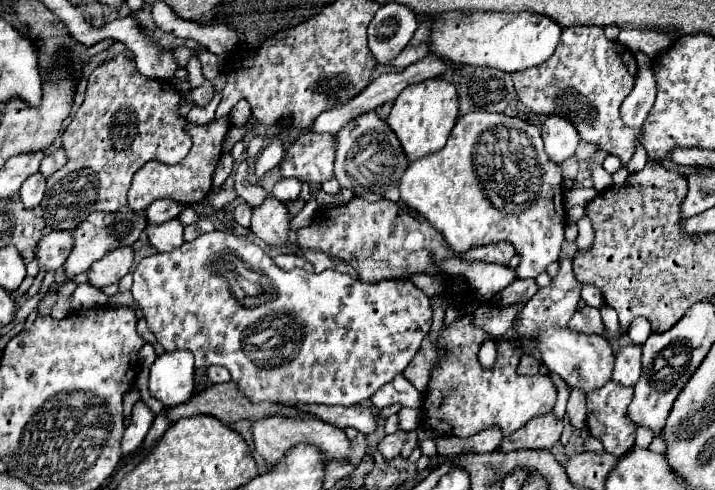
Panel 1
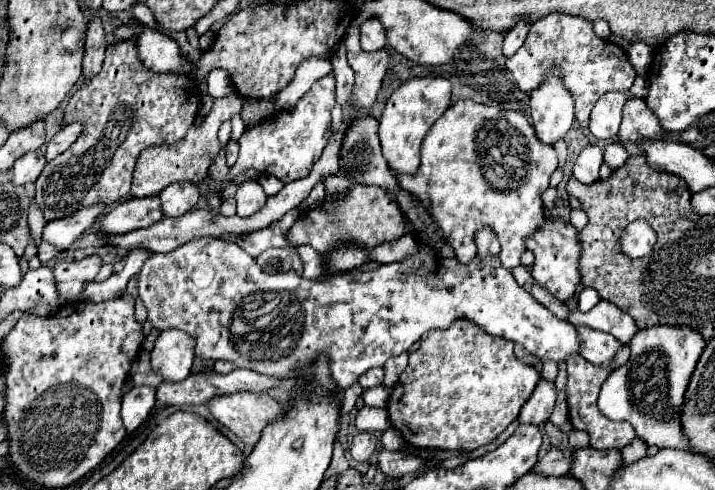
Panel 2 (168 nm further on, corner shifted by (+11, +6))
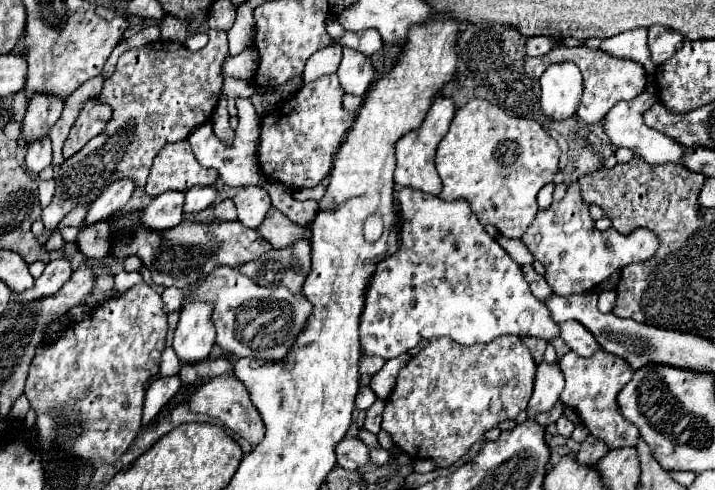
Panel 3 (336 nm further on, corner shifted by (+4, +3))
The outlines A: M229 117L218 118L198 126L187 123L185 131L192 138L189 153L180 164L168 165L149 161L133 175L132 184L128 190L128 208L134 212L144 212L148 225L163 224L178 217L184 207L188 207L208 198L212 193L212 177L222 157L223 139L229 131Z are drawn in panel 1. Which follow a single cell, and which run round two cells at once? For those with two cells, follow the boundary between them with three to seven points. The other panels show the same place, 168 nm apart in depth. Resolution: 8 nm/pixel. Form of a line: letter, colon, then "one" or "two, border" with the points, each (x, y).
A: two, border (184, 206), (173, 199), (160, 198), (155, 199), (144, 211)

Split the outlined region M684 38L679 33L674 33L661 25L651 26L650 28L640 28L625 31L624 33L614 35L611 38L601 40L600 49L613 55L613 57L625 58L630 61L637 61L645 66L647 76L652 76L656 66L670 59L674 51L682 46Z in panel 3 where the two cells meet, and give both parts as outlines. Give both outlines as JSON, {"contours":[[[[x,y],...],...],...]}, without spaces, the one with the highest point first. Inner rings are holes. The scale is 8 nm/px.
{"contours":[[[[661,25],[648,28],[647,45],[650,62],[656,66],[670,59],[674,51],[682,46],[684,38],[679,33],[674,33]]],[[[648,28],[633,29],[601,40],[600,49],[613,55],[637,61],[645,66],[647,76],[652,76],[656,65],[650,62],[647,45]]]]}

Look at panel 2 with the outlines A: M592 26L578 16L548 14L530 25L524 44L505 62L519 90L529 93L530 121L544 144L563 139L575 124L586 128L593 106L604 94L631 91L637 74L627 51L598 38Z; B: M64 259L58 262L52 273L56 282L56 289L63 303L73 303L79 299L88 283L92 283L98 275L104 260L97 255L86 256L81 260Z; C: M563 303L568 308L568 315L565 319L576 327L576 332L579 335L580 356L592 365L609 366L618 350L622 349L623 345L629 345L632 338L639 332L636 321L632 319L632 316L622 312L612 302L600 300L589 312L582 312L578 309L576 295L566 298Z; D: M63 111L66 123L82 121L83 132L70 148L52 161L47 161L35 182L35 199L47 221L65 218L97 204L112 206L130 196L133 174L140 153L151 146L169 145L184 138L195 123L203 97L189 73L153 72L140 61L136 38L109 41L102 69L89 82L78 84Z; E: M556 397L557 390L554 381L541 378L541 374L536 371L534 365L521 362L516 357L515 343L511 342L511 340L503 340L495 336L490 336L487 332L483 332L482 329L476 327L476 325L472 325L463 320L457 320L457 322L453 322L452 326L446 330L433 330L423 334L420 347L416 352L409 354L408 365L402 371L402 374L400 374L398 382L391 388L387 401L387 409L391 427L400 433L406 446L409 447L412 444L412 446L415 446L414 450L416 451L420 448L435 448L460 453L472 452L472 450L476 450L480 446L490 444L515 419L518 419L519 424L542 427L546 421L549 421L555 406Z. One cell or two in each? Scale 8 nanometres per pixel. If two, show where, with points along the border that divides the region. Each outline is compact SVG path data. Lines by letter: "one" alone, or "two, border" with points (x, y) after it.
A: two, border (529, 93), (551, 66), (557, 66), (571, 94), (576, 123)
B: one
C: two, border (574, 326), (585, 325), (597, 331), (604, 331), (623, 344)
D: one
E: two, border (541, 378), (521, 406), (518, 418)

